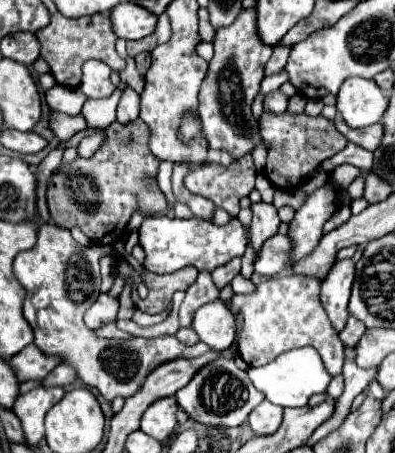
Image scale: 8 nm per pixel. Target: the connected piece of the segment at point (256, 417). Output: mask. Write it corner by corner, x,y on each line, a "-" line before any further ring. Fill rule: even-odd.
263,400
249,416
249,426
257,436
267,436
273,434
283,420
283,408
275,406
267,400

